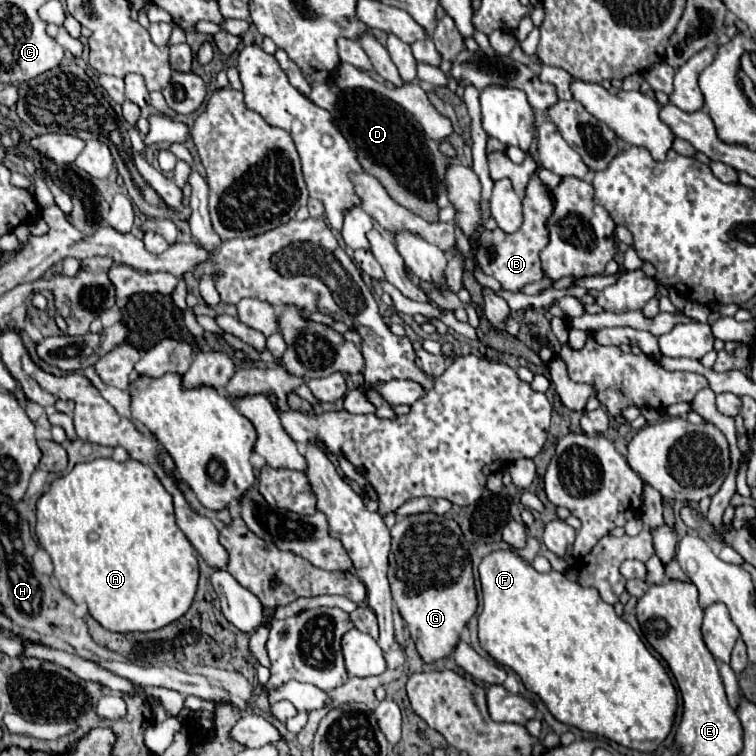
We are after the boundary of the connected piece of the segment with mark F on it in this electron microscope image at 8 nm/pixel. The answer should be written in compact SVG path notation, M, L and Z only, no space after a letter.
M494 551L494 553L490 553L482 559L482 563L480 563L480 583L482 583L482 595L484 595L484 609L478 617L478 635L480 635L482 649L488 651L500 665L506 665L512 671L516 671L520 675L524 687L528 691L536 693L546 703L548 711L558 721L562 721L566 725L574 725L574 727L578 727L582 731L588 731L588 733L594 733L594 735L602 735L610 741L616 741L618 745L628 747L628 749L634 749L634 751L640 751L640 753L654 753L658 749L658 743L654 743L654 741L664 741L668 737L668 733L672 731L674 715L676 715L676 707L678 707L678 695L676 695L676 689L672 685L670 675L666 673L664 665L646 649L646 645L636 635L636 631L622 617L618 617L614 613L614 607L602 601L602 597L598 595L596 589L580 587L578 583L568 581L558 571L550 571L550 573L534 571L534 567L528 565L526 561L522 561L514 551Z

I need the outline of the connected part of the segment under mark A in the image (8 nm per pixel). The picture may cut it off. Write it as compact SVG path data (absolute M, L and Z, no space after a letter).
M96 459L90 463L80 463L76 465L70 473L54 479L50 483L50 489L38 499L36 505L36 515L38 515L38 523L36 523L36 537L40 541L40 545L48 551L52 563L54 563L54 579L58 581L60 589L72 597L72 601L84 601L88 605L90 615L108 631L114 633L130 633L130 631L156 631L162 629L164 625L170 625L172 621L180 619L194 600L198 585L198 553L191 545L190 541L184 537L184 533L180 531L180 527L176 525L174 519L174 507L172 507L172 497L170 493L162 487L162 483L158 481L156 473L152 471L152 467L140 463L140 461L126 461L126 463L116 463L114 459Z

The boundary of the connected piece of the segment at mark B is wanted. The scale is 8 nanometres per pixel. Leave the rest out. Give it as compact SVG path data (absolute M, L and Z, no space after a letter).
M534 173L528 187L526 187L526 195L524 195L524 223L522 223L522 227L510 235L500 229L494 229L494 231L480 229L480 241L478 241L480 245L476 251L476 261L480 265L480 271L498 279L502 283L502 287L508 291L518 291L520 287L524 287L528 283L540 281L544 275L540 269L538 253L548 245L546 219L552 213L552 205L554 203L552 203L548 187Z

